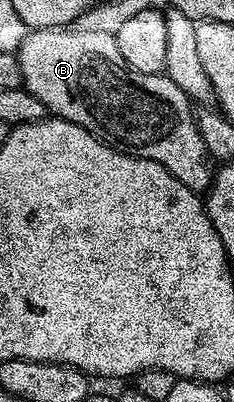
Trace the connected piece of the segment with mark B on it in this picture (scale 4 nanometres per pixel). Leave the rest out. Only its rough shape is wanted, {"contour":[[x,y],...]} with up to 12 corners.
{"contour":[[27,31],[47,113],[202,194],[216,168],[191,100],[113,32]]}

